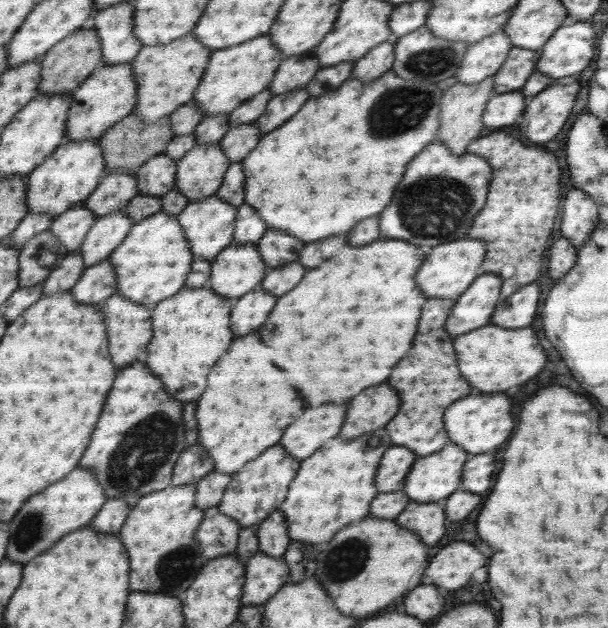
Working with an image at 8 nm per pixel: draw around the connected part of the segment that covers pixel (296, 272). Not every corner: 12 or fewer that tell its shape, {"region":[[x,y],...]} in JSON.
{"region":[[299,261],[267,270],[260,286],[279,298],[303,278]]}

